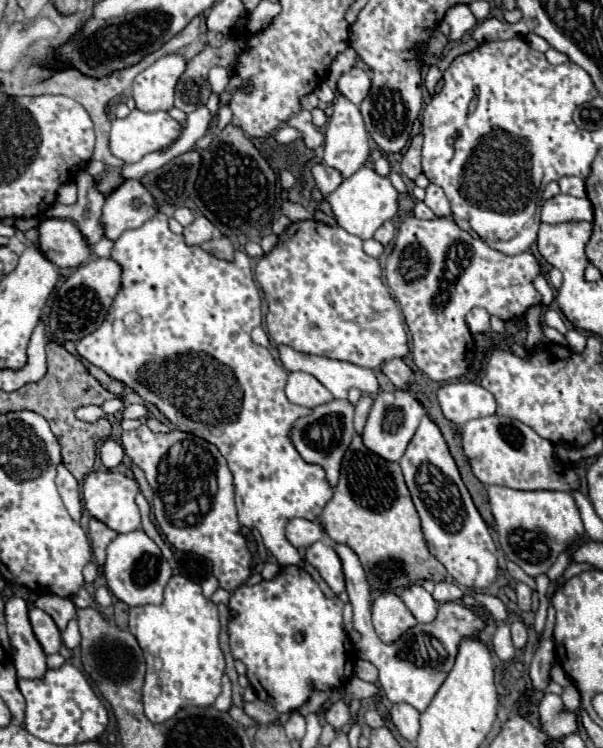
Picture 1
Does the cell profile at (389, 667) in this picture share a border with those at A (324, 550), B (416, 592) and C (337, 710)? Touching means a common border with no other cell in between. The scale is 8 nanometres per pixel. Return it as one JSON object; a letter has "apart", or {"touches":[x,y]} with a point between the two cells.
{"A":{"touches":[340,564]},"B":{"touches":[434,619]},"C":"apart"}

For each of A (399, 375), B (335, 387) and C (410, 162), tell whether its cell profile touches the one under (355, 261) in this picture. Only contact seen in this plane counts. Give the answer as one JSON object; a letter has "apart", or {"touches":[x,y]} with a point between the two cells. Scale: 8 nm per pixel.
{"A":{"touches":[391,359]},"B":{"touches":[326,356]},"C":"apart"}

